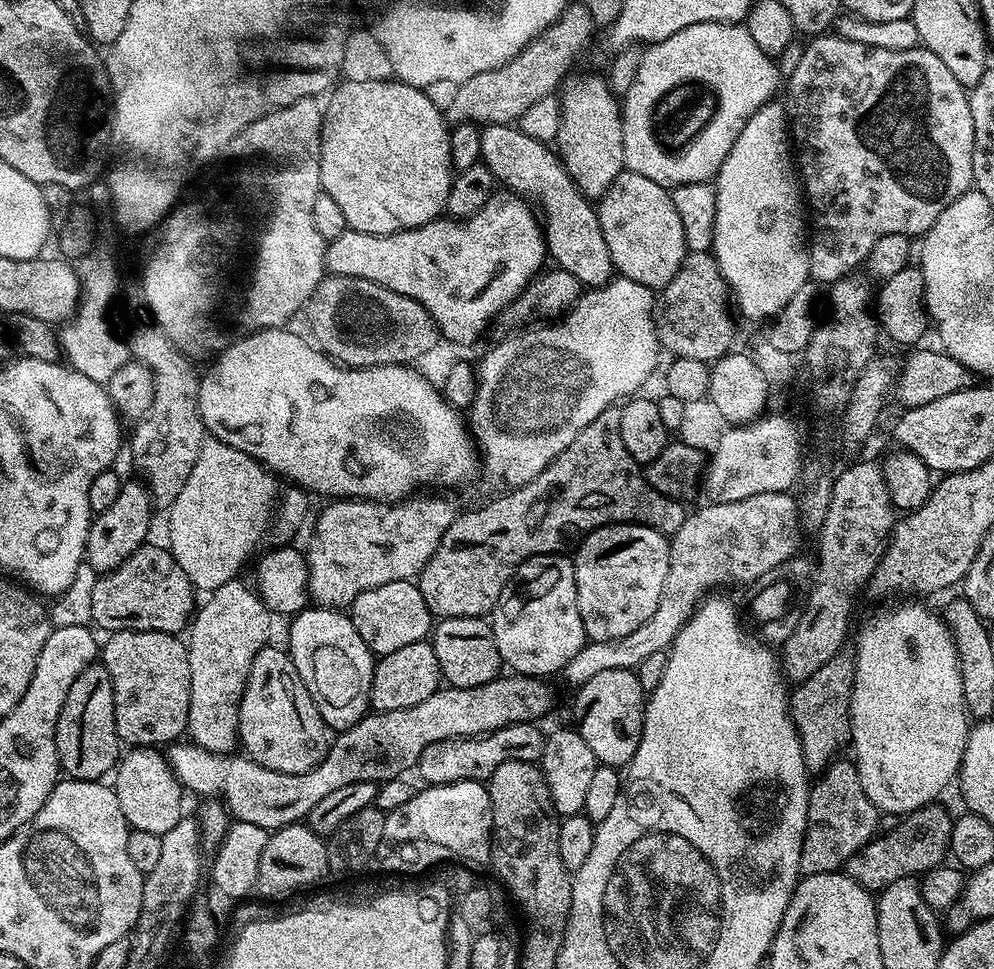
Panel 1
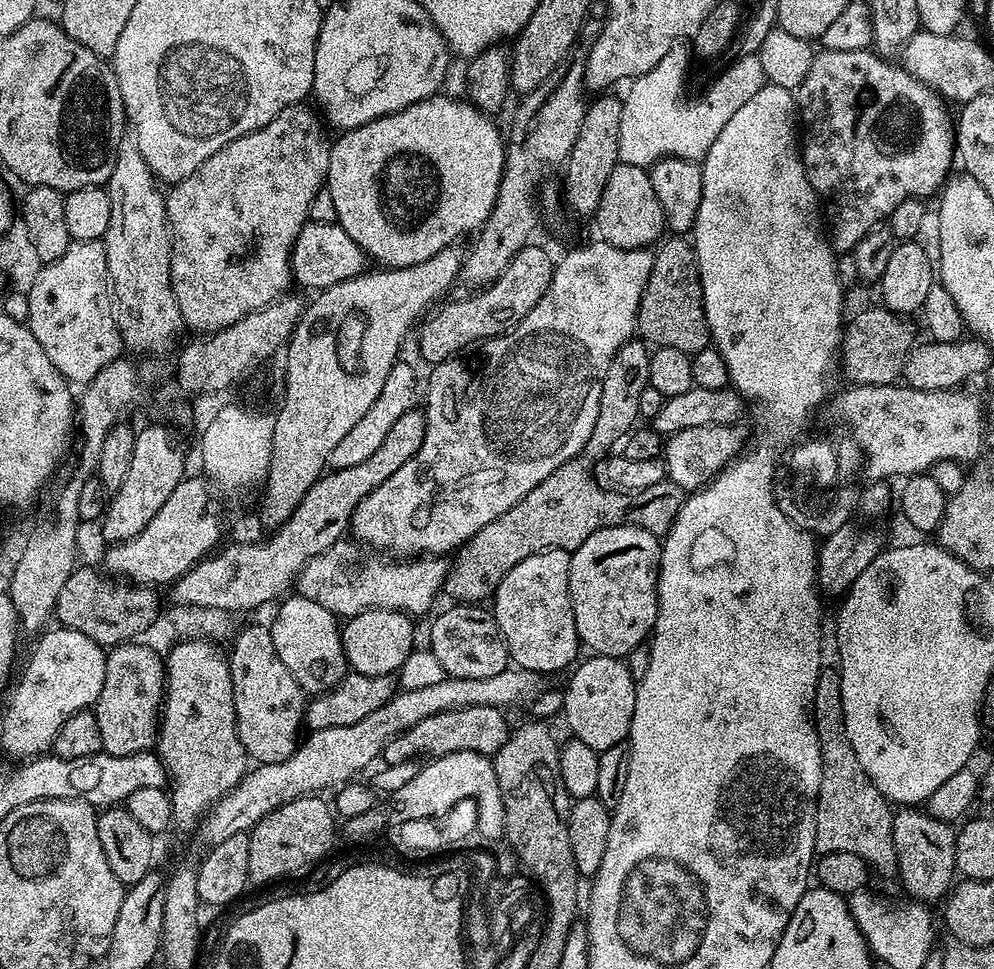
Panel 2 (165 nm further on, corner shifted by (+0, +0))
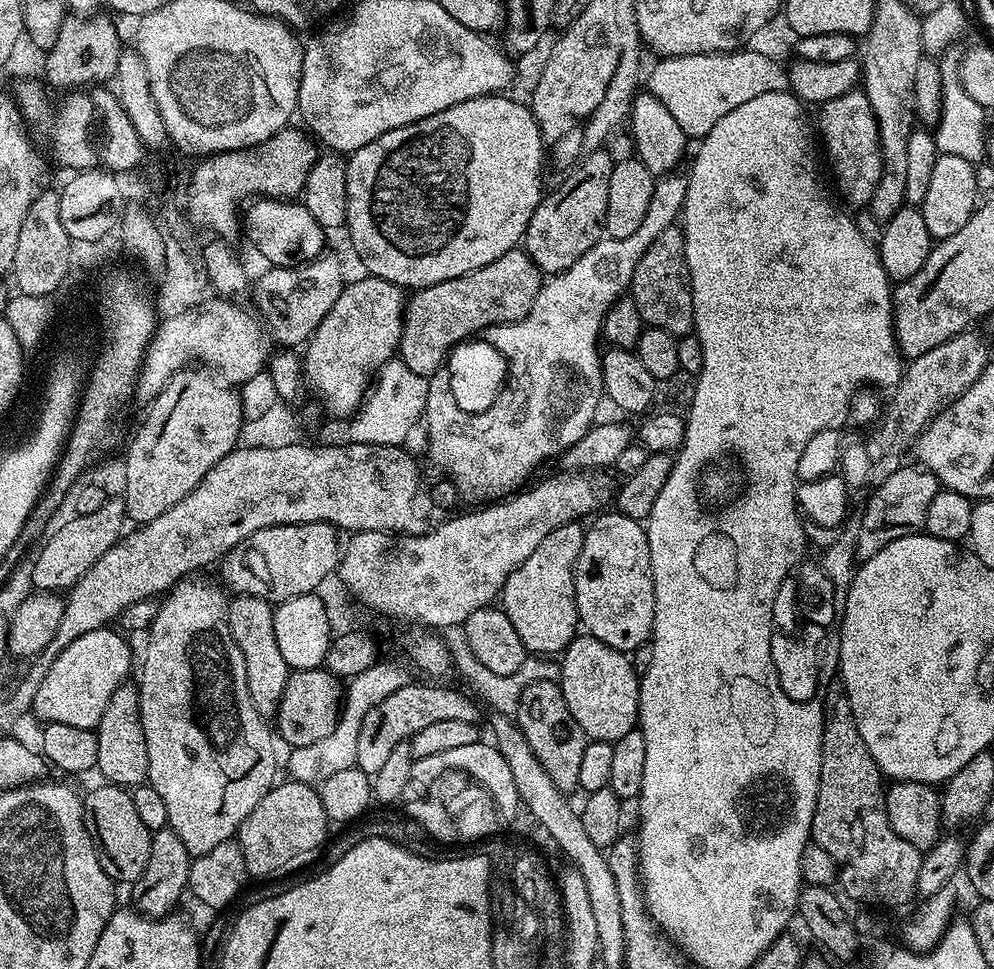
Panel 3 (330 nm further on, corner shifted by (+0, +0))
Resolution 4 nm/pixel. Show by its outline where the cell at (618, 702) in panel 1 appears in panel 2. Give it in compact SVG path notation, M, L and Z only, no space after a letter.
M595 654L587 658L589 660L581 659L571 669L572 677L568 680L568 688L563 689L562 719L568 723L568 728L572 731L569 733L575 739L586 742L586 746L602 753L610 750L610 746L618 746L628 740L628 732L632 729L634 718L638 682L630 674L623 659Z

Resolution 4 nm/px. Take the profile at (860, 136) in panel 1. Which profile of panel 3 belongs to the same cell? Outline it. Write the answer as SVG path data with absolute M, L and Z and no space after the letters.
M863 90L847 92L819 105L818 112L820 112L818 136L822 141L822 152L823 155L824 152L828 155L828 160L832 163L832 176L836 179L841 194L852 204L867 205L882 174L880 135L868 95Z

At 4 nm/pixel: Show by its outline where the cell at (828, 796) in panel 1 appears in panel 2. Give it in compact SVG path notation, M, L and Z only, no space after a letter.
M821 667L818 682L814 686L814 706L812 707L812 721L818 734L820 743L820 757L822 758L822 778L816 799L816 852L845 852L858 854L865 865L877 868L880 872L896 872L896 851L894 850L894 830L892 829L893 805L870 782L870 778L862 770L858 762L858 754L854 754L854 746L850 746L850 738L846 738L846 722L842 710L842 682L840 673L835 667Z

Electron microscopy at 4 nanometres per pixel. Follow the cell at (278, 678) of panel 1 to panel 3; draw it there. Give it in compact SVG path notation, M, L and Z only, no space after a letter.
M233 595L228 601L228 621L230 634L234 634L234 642L238 642L242 658L246 662L246 682L250 686L250 698L254 698L254 706L261 716L275 717L278 702L282 702L282 690L286 690L290 669L286 658L282 658L278 638L274 638L273 605L262 597Z

